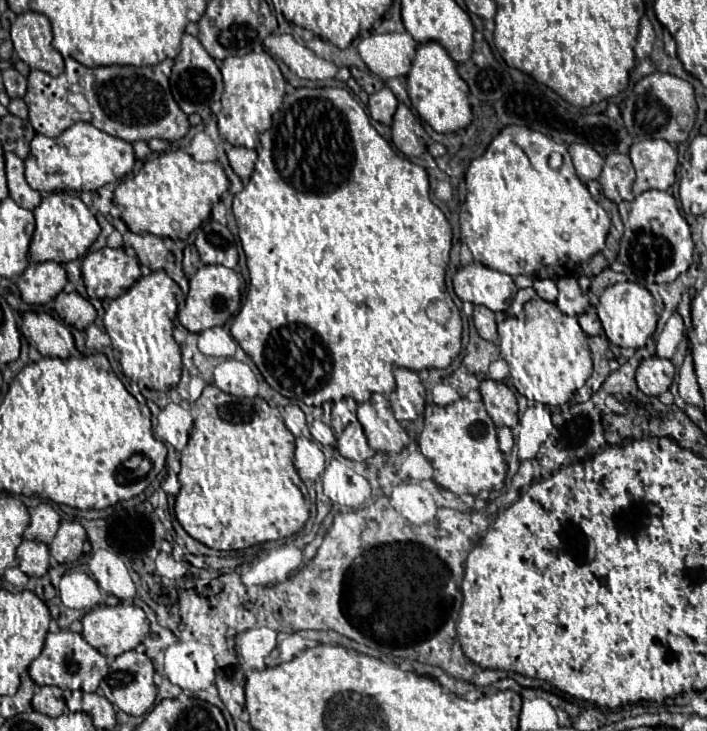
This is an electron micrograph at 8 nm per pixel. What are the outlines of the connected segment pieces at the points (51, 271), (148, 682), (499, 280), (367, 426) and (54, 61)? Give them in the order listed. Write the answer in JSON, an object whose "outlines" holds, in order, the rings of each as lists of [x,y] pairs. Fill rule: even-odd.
{"outlines":[[[[56,261],[30,263],[16,281],[22,299],[30,305],[44,305],[52,301],[64,289],[66,283],[66,271]]],[[[126,651],[122,655],[118,655],[112,663],[110,663],[110,671],[108,675],[102,679],[100,689],[104,693],[104,697],[120,711],[128,713],[128,715],[144,715],[152,709],[154,699],[156,699],[156,685],[152,681],[154,675],[154,667],[152,661],[148,659],[148,655],[144,651]]],[[[470,263],[454,275],[454,291],[462,301],[484,305],[492,311],[506,311],[518,291],[514,279],[506,273]]],[[[374,393],[366,403],[358,405],[358,421],[362,423],[368,445],[374,451],[400,453],[410,443],[408,433],[394,419],[390,403],[380,393]]],[[[32,11],[18,15],[10,33],[16,55],[30,69],[40,69],[52,77],[64,71],[64,59],[52,47],[52,27],[44,15]]]]}

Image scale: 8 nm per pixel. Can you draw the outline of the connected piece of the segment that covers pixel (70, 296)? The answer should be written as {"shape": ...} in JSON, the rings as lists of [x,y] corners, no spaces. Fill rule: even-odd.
{"shape":[[[62,291],[56,297],[56,307],[54,309],[66,325],[70,325],[74,329],[80,329],[80,331],[84,331],[96,319],[96,309],[92,307],[92,303],[86,301],[84,297],[80,297],[76,291],[74,293],[64,293]]]}

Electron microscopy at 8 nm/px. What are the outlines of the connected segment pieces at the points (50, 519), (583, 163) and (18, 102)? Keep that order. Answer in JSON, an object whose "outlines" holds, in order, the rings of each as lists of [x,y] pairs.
{"outlines":[[[[40,503],[30,511],[30,525],[24,531],[24,537],[36,539],[48,545],[58,531],[58,523],[60,523],[58,513],[48,503]]],[[[572,143],[568,151],[570,151],[572,163],[574,163],[582,183],[598,179],[602,167],[604,167],[604,159],[592,147],[586,147],[586,145],[580,145],[580,143]]],[[[12,99],[8,109],[10,109],[12,115],[16,115],[20,119],[28,119],[28,105],[24,103],[24,99]]]]}

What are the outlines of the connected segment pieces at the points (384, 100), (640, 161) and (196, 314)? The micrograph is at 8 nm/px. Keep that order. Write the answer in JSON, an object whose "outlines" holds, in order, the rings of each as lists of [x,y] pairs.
{"outlines":[[[[382,87],[380,91],[370,95],[370,101],[368,101],[370,117],[384,125],[392,123],[392,115],[394,115],[396,107],[398,107],[398,99],[394,97],[394,93],[388,87]]],[[[648,139],[634,143],[630,147],[630,159],[636,169],[636,195],[648,189],[666,191],[676,181],[678,153],[664,139]]],[[[202,265],[190,277],[190,293],[186,297],[184,309],[178,313],[178,321],[192,333],[200,333],[210,327],[224,325],[240,309],[240,285],[244,283],[242,275],[234,269],[222,265]]]]}

